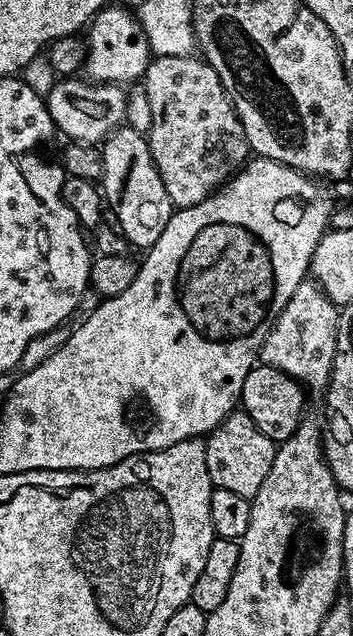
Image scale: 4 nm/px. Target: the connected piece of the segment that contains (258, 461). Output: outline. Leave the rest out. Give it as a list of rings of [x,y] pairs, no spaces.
[[[244,409],[233,412],[205,439],[205,460],[207,473],[214,487],[228,489],[231,493],[239,493],[239,497],[253,500],[259,493],[259,485],[263,485],[263,477],[271,473],[271,461],[275,461],[277,447],[271,437],[259,433],[259,425],[251,421]]]

